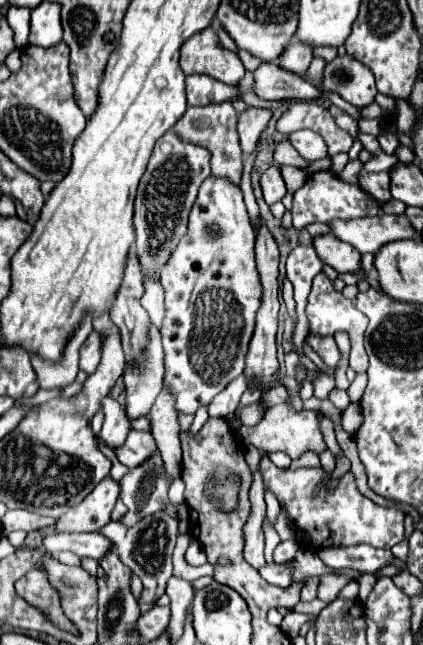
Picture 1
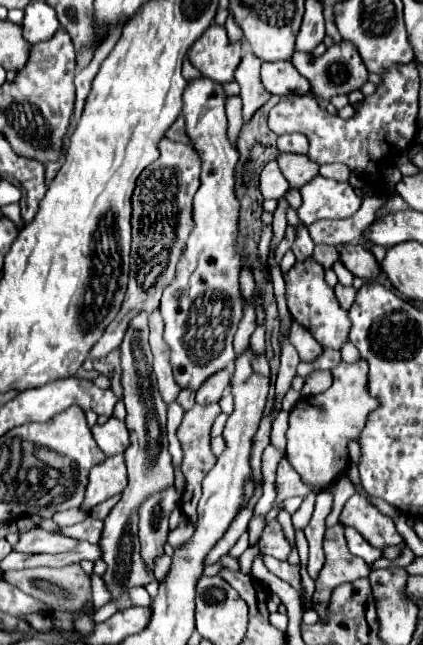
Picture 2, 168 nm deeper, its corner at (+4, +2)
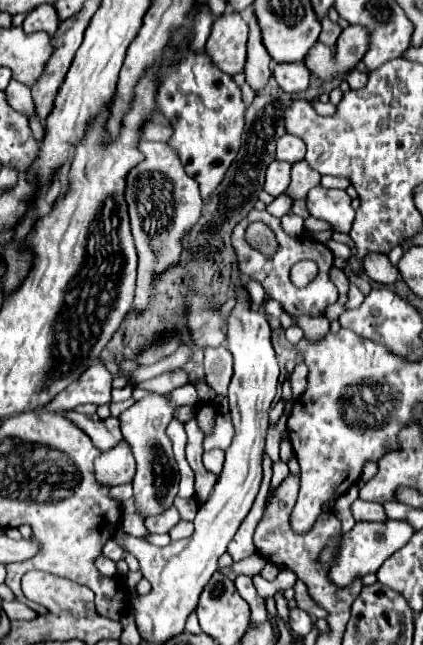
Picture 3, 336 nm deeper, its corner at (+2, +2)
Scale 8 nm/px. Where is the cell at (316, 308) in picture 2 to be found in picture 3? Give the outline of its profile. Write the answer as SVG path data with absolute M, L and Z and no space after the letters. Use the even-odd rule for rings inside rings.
M252 210L250 216L246 216L246 220L242 220L242 224L238 224L238 228L234 228L234 248L238 252L238 262L240 262L240 270L244 276L250 276L254 280L258 280L264 290L282 304L282 308L292 316L292 318L298 318L300 316L300 310L310 310L310 316L322 316L324 310L328 308L328 304L334 304L338 300L338 290L336 286L330 282L328 278L328 270L332 268L332 262L334 262L334 256L332 252L322 244L322 242L316 242L316 240L310 240L306 236L298 236L298 238L288 238L282 228L280 228L280 220L270 216L268 212L258 212L258 210ZM252 222L264 222L266 226L272 228L272 232L276 234L276 240L278 240L278 250L272 254L272 256L266 256L258 250L254 250L248 242L246 242L246 228L252 224ZM300 260L314 260L320 268L318 272L318 278L314 278L308 286L304 288L294 288L294 284L290 282L288 274L290 274L290 268L300 262Z

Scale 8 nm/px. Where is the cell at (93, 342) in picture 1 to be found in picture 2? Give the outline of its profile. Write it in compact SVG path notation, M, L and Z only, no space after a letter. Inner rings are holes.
M168 138L158 144L160 158L152 162L136 180L132 194L132 264L130 282L124 304L116 320L104 330L104 336L92 348L92 358L104 358L110 350L120 346L128 320L136 312L148 312L160 308L164 288L176 278L176 264L186 248L186 240L194 228L192 220L192 196L200 186L200 158L190 144L172 142Z

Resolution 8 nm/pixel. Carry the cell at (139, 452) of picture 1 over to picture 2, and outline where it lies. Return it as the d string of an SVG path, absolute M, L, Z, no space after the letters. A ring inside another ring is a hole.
M110 418L106 424L94 424L92 426L92 434L94 440L98 442L100 450L106 456L114 456L114 454L122 454L128 448L128 430L126 424L118 418Z

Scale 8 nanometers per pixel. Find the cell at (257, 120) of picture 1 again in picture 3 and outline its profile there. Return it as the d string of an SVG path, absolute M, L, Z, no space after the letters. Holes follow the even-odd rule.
M254 16L248 18L250 24L250 36L248 36L248 54L246 54L246 66L244 66L244 74L246 74L246 84L250 84L250 88L254 92L260 92L268 82L270 82L270 56L266 52L266 48L262 48L262 38L258 32L258 24L254 20Z

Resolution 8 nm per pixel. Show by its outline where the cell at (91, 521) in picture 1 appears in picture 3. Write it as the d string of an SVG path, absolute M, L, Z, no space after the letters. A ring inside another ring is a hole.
M126 442L114 446L110 452L100 454L94 462L96 480L108 488L132 482L134 468L136 468L136 462Z

